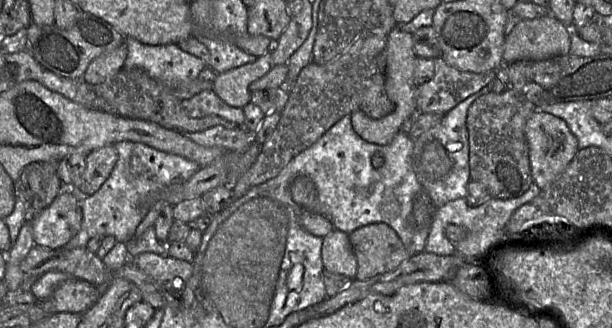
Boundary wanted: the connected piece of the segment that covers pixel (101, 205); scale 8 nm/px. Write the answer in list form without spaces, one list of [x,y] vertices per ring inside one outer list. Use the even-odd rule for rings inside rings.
[[[120,141],[114,146],[118,153],[118,159],[112,172],[94,194],[78,199],[82,212],[81,228],[61,248],[85,248],[87,242],[93,237],[113,236],[117,242],[102,258],[103,263],[110,271],[115,271],[129,262],[130,257],[125,242],[134,237],[137,226],[153,204],[162,198],[162,193],[173,185],[186,182],[200,168],[194,161],[154,149],[143,143]]]

